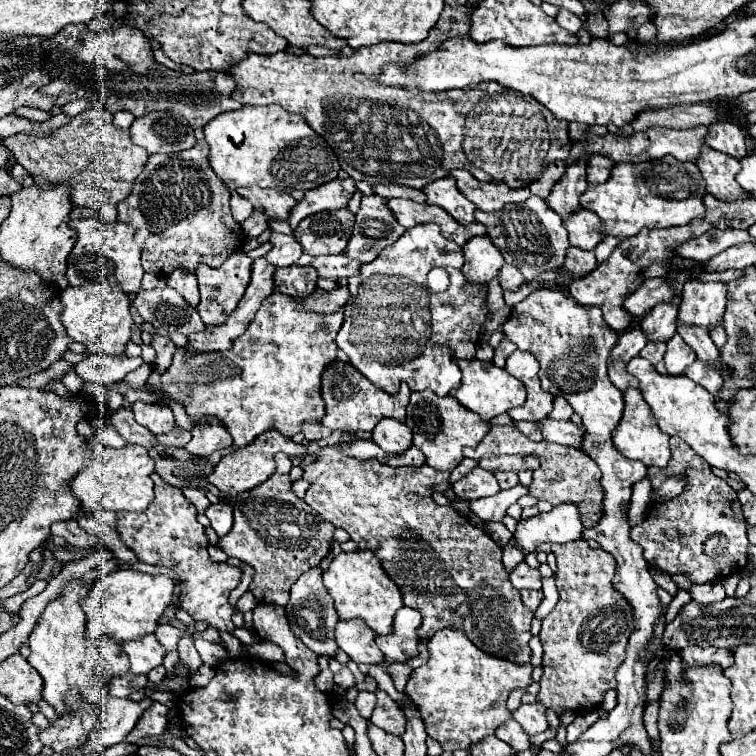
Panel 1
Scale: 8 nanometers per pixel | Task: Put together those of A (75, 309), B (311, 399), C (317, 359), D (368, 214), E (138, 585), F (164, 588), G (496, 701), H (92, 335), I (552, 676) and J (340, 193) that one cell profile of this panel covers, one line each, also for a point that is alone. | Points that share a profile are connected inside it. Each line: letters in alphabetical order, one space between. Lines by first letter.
A H
B C
D
E F
G
I
J

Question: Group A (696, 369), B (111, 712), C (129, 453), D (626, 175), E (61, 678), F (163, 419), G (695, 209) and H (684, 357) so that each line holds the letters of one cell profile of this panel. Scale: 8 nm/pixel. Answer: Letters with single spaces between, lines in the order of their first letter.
A
B
C
D G
E
F
H

